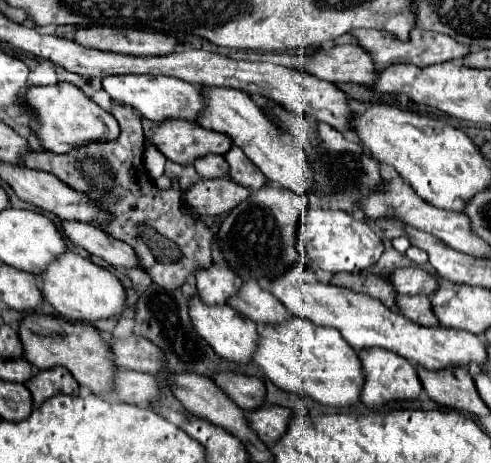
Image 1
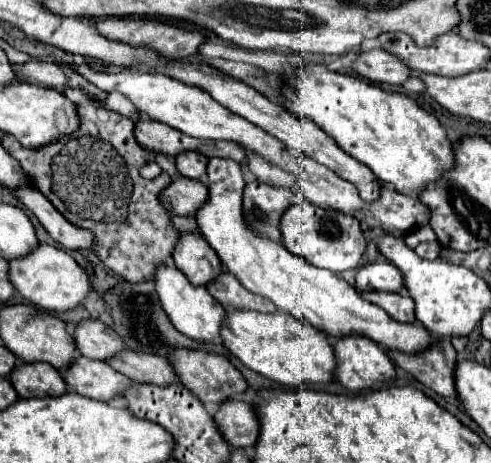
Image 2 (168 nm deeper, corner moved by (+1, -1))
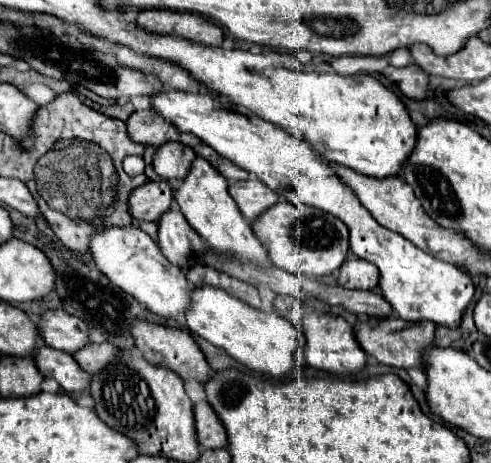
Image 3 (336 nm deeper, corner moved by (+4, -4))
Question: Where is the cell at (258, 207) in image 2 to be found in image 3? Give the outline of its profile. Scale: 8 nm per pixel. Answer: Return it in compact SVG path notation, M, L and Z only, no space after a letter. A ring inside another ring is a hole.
M260 180L232 182L230 196L236 200L240 212L250 224L254 224L254 220L258 220L258 216L266 212L266 208L274 206L280 200L280 196L276 192L270 192L270 188L266 188L266 184L262 184Z

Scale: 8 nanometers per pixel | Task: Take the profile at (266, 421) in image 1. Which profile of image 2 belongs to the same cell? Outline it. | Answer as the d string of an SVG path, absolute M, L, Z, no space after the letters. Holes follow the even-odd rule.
M227 399L219 405L213 421L231 447L251 447L255 445L259 425L253 407L245 401Z

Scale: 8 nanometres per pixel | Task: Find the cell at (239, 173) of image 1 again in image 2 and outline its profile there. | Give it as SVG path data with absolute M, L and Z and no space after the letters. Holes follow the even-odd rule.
M209 159L205 185L209 189L209 197L195 211L201 235L215 249L221 265L229 273L233 273L245 289L269 299L277 307L277 311L289 313L297 319L305 319L329 337L359 333L383 345L385 349L397 349L403 353L417 353L435 343L435 339L423 327L399 323L391 319L381 307L361 299L359 293L335 273L317 269L307 261L293 257L281 243L251 231L245 223L241 207L241 193L245 187L241 165L237 165L235 161Z

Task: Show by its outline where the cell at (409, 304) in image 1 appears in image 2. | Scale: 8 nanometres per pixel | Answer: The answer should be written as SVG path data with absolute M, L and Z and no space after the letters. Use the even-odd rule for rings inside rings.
M363 291L359 293L369 303L385 309L393 319L401 323L411 323L415 319L413 315L413 303L407 299L405 293L383 293L383 291Z

